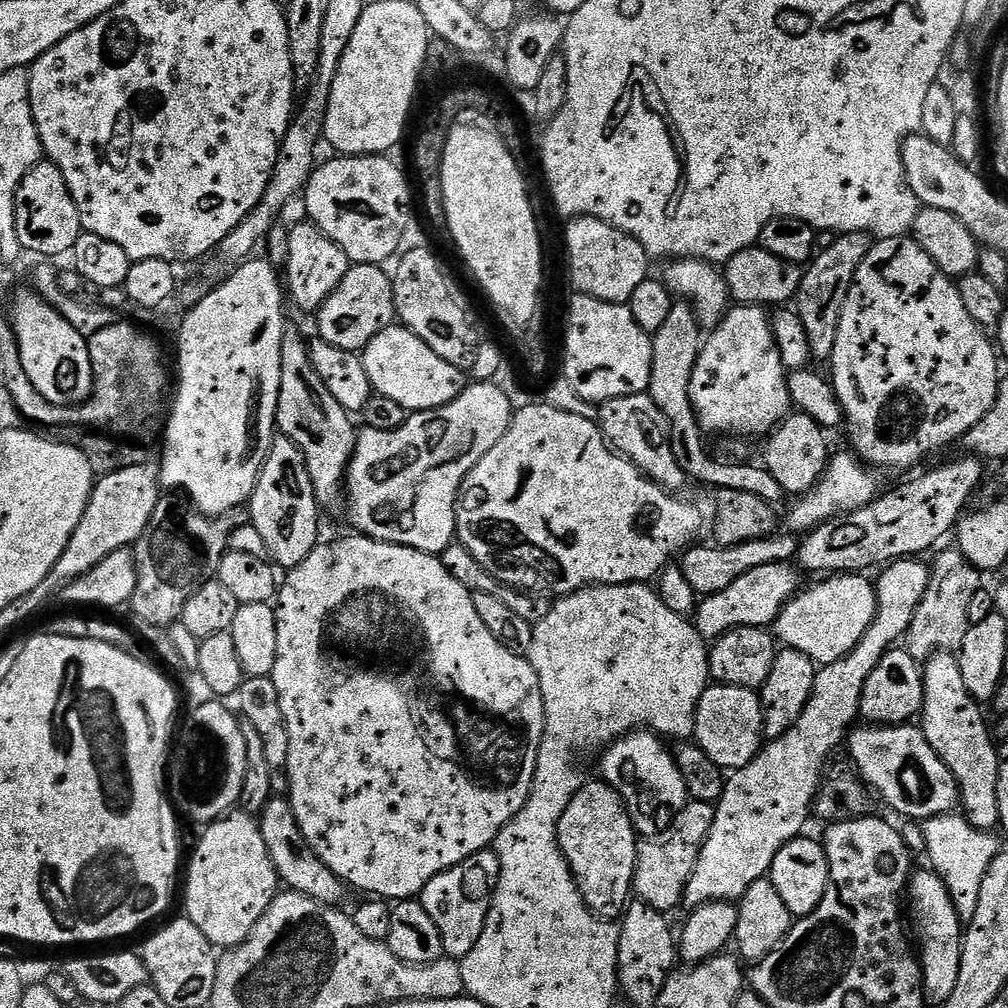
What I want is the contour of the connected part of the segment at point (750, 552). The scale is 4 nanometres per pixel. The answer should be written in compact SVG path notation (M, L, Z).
M773 535L771 538L753 542L751 544L733 544L719 546L702 546L696 544L689 547L680 558L680 569L696 595L705 597L712 596L720 590L726 589L734 579L740 578L748 570L756 566L787 563L797 557L797 537Z

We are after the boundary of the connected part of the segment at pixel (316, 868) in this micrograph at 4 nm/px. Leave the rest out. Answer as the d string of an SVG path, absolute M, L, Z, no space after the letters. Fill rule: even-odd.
M273 795L270 802L258 814L260 833L266 842L266 850L276 867L277 877L284 880L289 889L294 892L301 892L310 898L314 898L323 904L333 906L343 905L346 885L314 854L314 850L304 841L304 836L300 833L298 822L292 813L291 803L283 795Z

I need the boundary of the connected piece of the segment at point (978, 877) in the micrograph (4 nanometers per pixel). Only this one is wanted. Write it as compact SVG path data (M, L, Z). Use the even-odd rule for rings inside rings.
M960 814L932 816L923 821L923 826L926 834L927 859L932 860L931 871L940 876L948 887L948 893L961 921L972 920L974 910L978 910L978 894L982 894L982 878L986 878L986 870L990 870L994 858L1002 851L999 838L992 832L978 830Z

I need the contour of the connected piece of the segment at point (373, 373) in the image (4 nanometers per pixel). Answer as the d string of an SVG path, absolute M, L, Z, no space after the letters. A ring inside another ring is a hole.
M393 326L382 330L362 350L366 374L373 389L386 398L394 398L398 406L408 409L409 413L424 412L427 408L440 408L463 394L466 387L465 369L450 366L422 338L418 338L406 327Z

